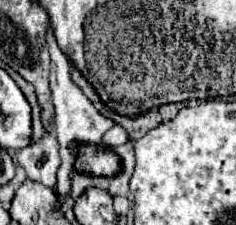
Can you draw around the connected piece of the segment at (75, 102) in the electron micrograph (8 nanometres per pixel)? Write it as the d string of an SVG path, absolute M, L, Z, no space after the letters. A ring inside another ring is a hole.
M48 25L46 29L46 45L50 51L50 93L52 93L52 105L54 105L54 113L56 113L56 133L58 133L58 143L60 143L60 157L62 157L62 165L58 169L58 199L62 201L68 191L70 191L70 177L74 173L74 157L76 157L76 147L78 143L100 143L104 133L114 127L114 121L110 117L104 117L90 101L88 97L80 91L80 87L72 81L72 63L68 59L68 55L58 47L56 37L52 33L52 27Z

